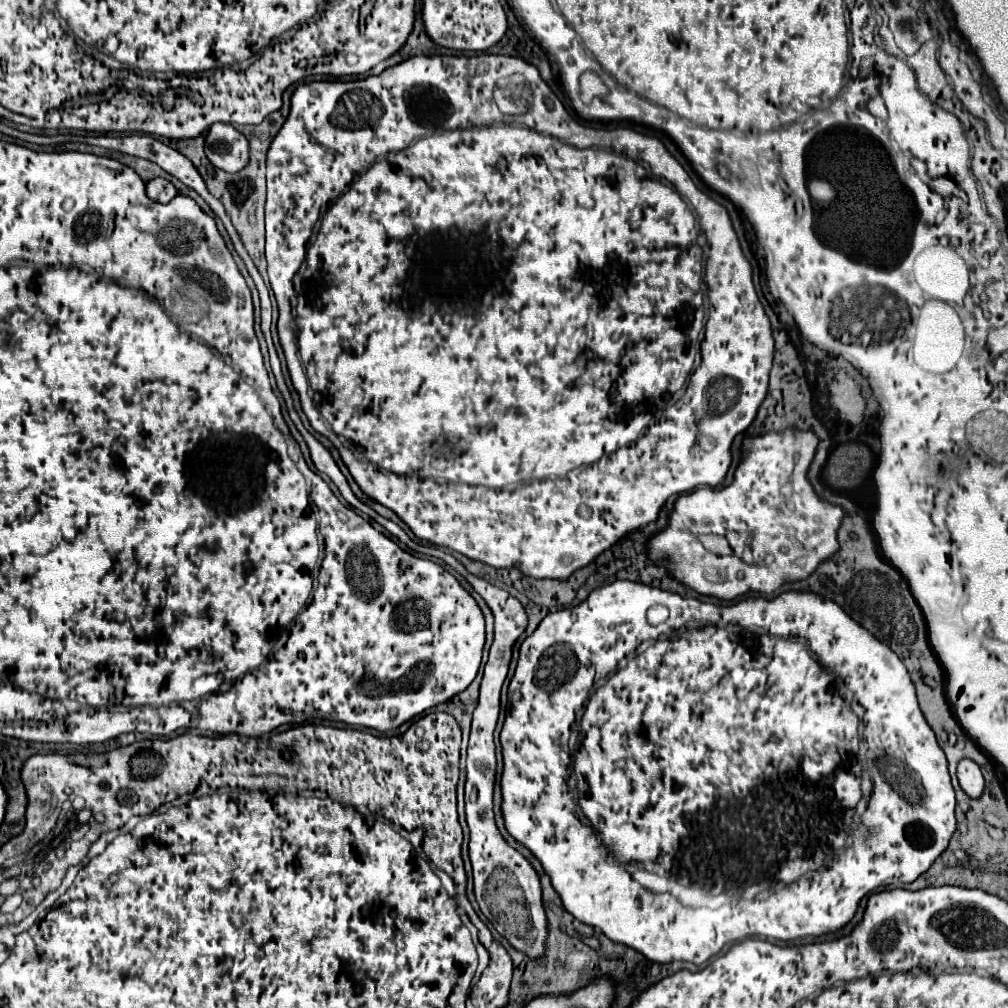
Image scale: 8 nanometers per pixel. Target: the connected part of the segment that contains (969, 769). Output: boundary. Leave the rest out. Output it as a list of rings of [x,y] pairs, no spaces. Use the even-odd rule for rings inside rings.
[[[964,759],[958,763],[958,781],[960,787],[970,795],[970,797],[980,797],[984,791],[984,777],[980,771],[980,765],[972,759]]]

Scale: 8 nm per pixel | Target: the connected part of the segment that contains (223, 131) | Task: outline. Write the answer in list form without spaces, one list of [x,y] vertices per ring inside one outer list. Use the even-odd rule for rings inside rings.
[[[214,123],[206,135],[206,157],[228,173],[240,171],[248,161],[248,139],[232,125]]]

